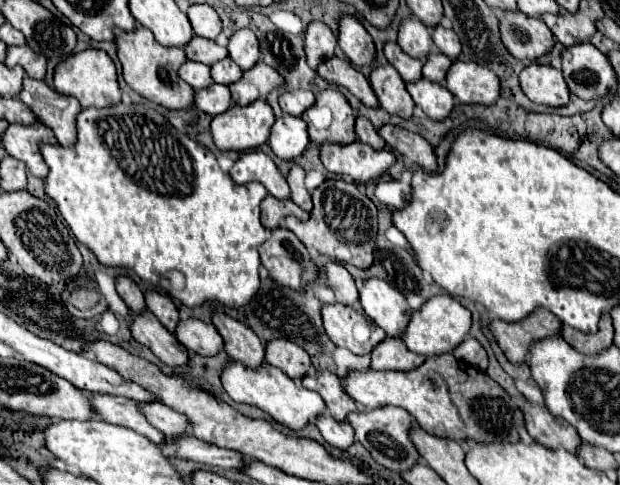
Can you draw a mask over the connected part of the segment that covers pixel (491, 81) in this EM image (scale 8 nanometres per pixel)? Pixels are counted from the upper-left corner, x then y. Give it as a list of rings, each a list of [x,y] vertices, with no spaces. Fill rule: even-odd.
[[[460,59],[450,67],[446,75],[446,87],[462,103],[494,105],[500,97],[500,79],[496,73]]]

